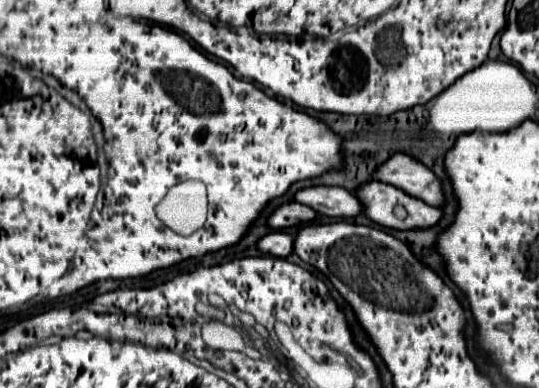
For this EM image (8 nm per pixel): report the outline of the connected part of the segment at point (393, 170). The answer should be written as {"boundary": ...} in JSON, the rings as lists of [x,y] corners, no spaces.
{"boundary":[[[405,153],[391,155],[381,167],[375,171],[375,179],[395,185],[411,197],[417,197],[429,205],[441,205],[441,181],[419,161]]]}

